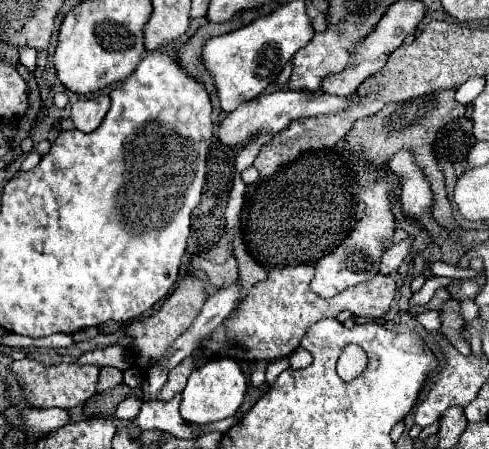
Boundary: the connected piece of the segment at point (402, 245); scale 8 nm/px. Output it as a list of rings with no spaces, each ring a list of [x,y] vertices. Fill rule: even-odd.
[[[407,238],[407,240],[401,240],[401,242],[393,244],[393,246],[383,254],[379,272],[381,272],[381,274],[391,274],[393,270],[397,270],[397,268],[405,262],[405,258],[411,254],[413,246],[415,246],[415,240],[413,240],[413,238]]]

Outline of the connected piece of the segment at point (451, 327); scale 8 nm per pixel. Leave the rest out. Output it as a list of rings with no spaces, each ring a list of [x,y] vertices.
[[[451,298],[449,302],[445,302],[439,310],[439,316],[441,316],[441,322],[443,322],[443,328],[441,332],[449,338],[449,342],[465,356],[465,354],[471,354],[471,346],[469,342],[465,342],[461,336],[459,336],[459,330],[463,328],[463,318],[459,314],[459,300]]]

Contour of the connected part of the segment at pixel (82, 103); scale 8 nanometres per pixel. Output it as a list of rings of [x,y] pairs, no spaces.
[[[105,94],[89,98],[89,100],[79,100],[73,104],[71,120],[77,130],[93,132],[103,122],[107,110],[109,110],[109,96]]]

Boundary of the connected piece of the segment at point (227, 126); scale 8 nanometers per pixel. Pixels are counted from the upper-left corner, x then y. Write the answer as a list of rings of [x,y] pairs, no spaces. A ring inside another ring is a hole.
[[[275,90],[275,92],[265,92],[255,100],[249,100],[245,104],[241,104],[241,108],[237,108],[235,112],[231,112],[217,130],[217,136],[221,138],[221,142],[225,142],[227,146],[235,148],[237,144],[245,144],[253,134],[257,132],[281,132],[283,128],[287,128],[293,120],[299,118],[309,118],[309,116],[325,116],[331,112],[343,112],[343,108],[347,108],[347,98],[349,96],[331,96],[331,94],[309,94],[309,92],[291,92],[291,90]]]

